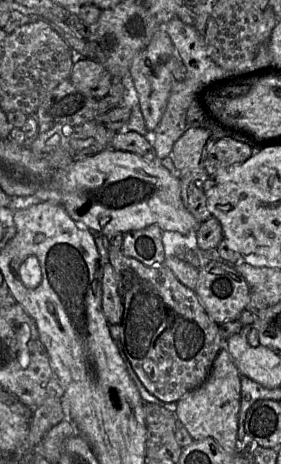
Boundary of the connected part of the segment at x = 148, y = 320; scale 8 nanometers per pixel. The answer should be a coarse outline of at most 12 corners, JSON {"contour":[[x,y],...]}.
{"contour":[[112,247],[124,353],[177,402],[224,347],[196,293],[164,264]]}

